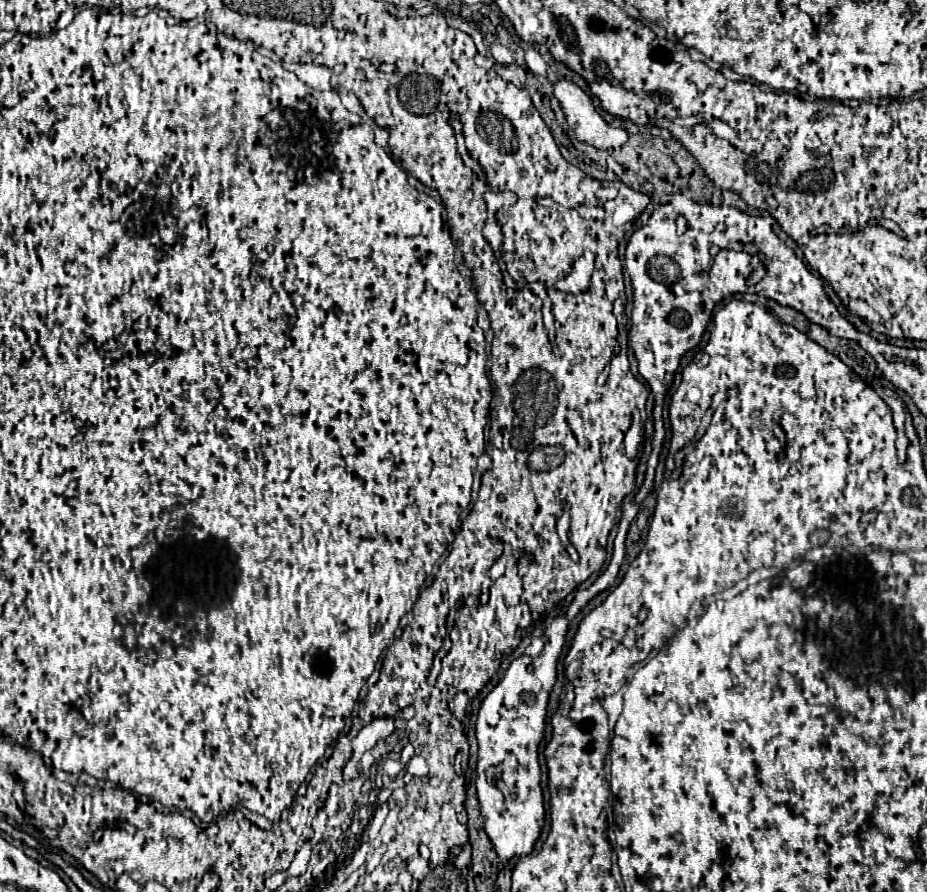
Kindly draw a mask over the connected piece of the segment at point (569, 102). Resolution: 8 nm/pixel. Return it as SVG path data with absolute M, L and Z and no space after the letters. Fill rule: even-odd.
M561 79L553 85L553 89L555 89L555 97L559 99L565 111L565 119L569 127L573 129L575 137L581 143L593 145L603 151L619 149L627 143L629 139L627 131L615 129L609 123L605 123L605 119L595 111L591 97L581 87L577 87L567 79Z

